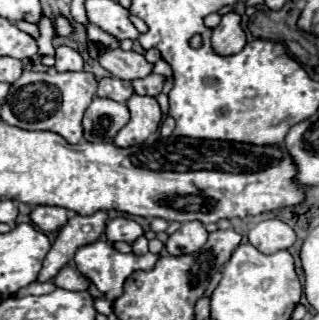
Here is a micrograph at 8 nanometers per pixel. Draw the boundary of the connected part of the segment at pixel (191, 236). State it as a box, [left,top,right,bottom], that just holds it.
[166,221,208,257]

